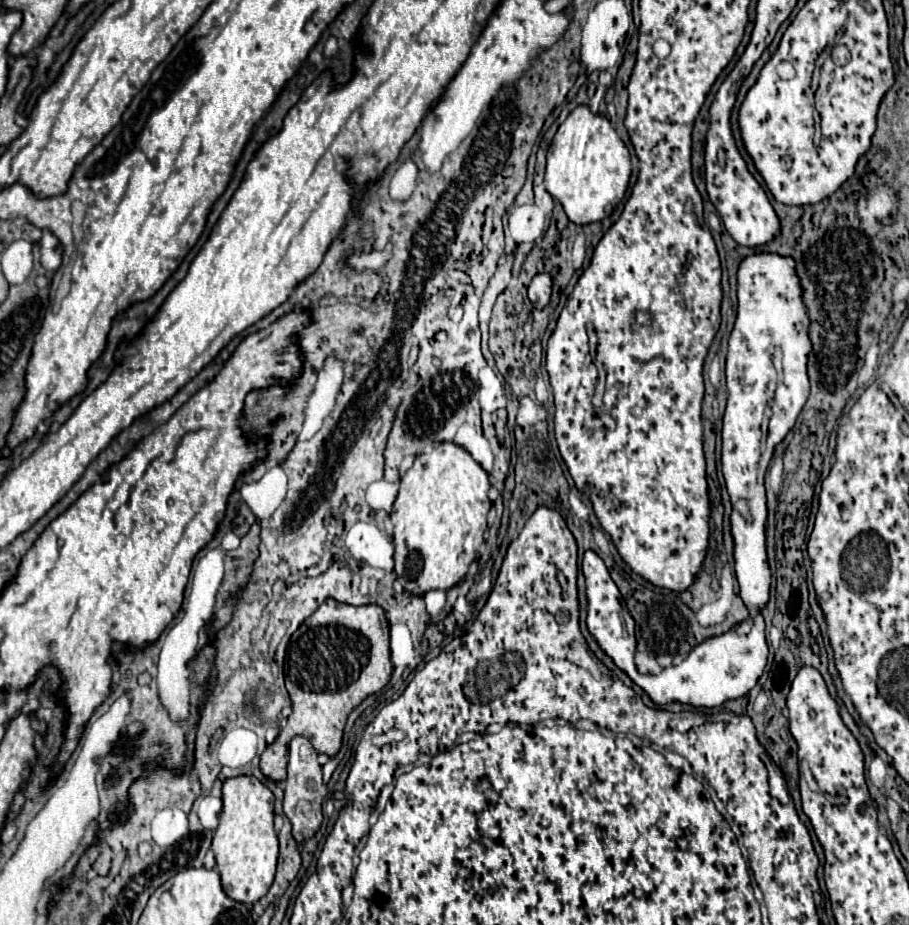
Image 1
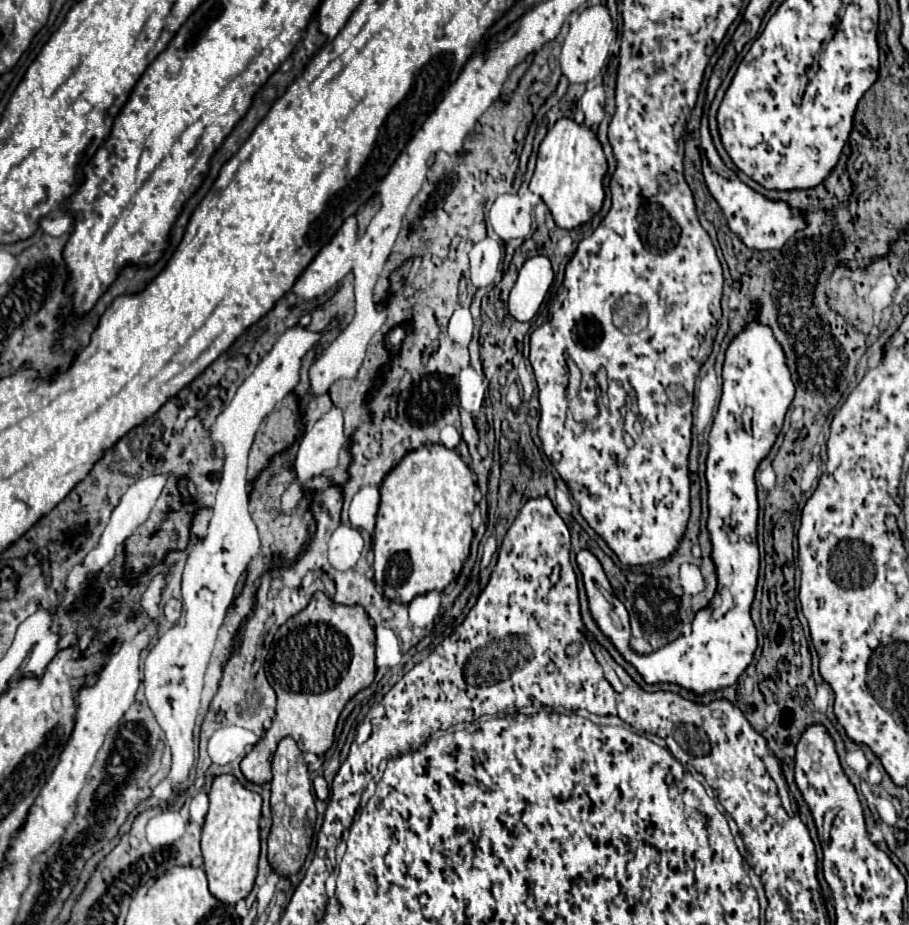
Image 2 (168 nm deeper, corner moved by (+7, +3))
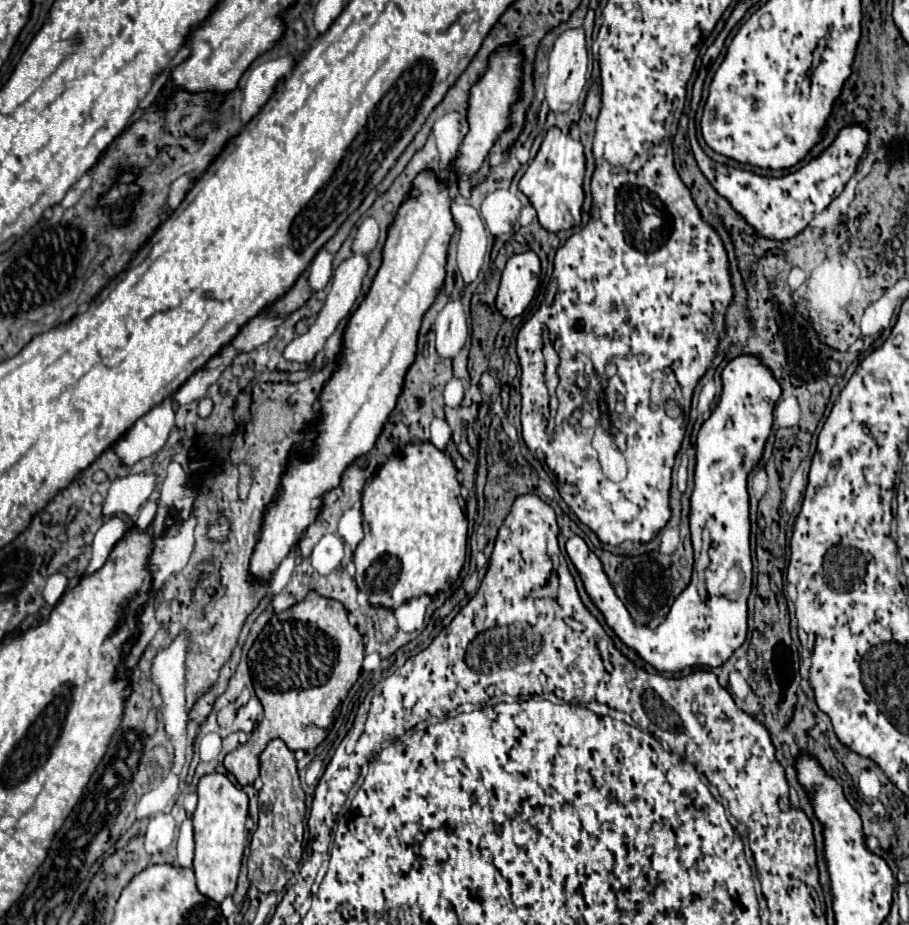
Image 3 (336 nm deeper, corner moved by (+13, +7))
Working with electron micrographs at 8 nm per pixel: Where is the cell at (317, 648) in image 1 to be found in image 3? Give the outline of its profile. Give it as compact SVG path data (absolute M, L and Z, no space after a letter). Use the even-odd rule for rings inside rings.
M310 591L304 597L304 601L274 615L268 621L268 625L262 629L262 633L258 635L258 639L254 641L248 653L248 667L252 673L252 683L254 683L258 699L264 705L264 719L258 723L258 727L252 731L250 739L244 745L240 745L236 751L224 757L224 767L238 779L240 785L250 785L260 775L258 757L268 745L268 741L282 737L288 743L290 751L316 749L326 739L326 729L330 727L336 707L346 699L348 691L360 677L362 661L364 661L362 635L358 633L354 625L350 625L348 611L344 609L340 601L326 599L318 595L316 591Z

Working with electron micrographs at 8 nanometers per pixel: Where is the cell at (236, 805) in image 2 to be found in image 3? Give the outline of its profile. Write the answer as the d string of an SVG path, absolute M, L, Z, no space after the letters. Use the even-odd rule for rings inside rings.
M212 773L204 775L198 783L198 807L192 815L194 821L194 873L198 891L208 895L216 903L222 903L224 897L234 895L238 873L242 867L244 847L246 847L246 817L248 817L248 795L236 787L226 775Z

